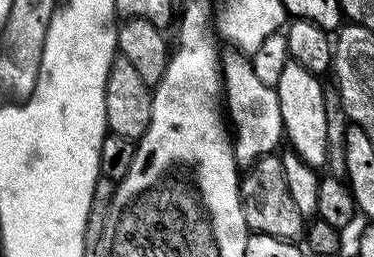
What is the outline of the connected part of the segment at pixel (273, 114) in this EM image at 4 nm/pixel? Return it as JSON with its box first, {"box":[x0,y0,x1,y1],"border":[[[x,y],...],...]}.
{"box":[221,48,285,168],"border":[[[236,48],[224,51],[221,60],[223,98],[227,103],[227,118],[231,123],[233,155],[238,167],[248,168],[264,154],[274,153],[283,142],[285,129],[279,112],[279,96],[276,89],[265,86],[255,72],[252,61]]]}

